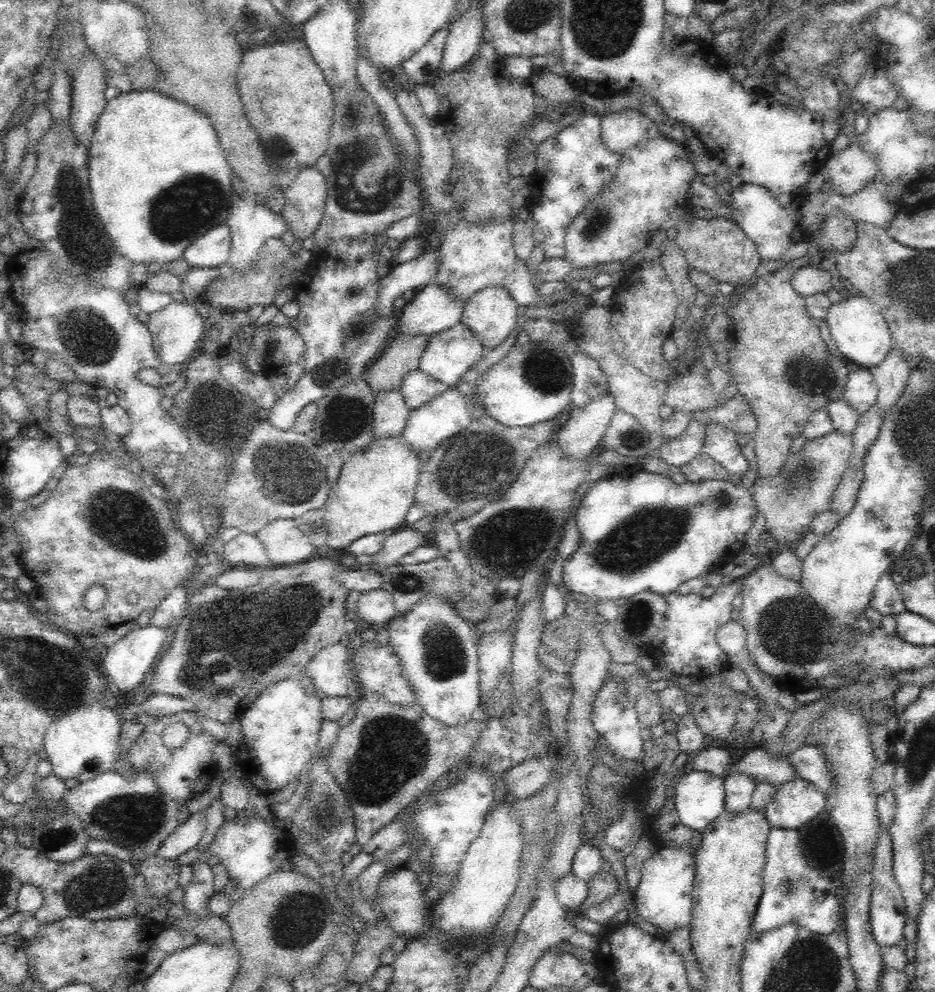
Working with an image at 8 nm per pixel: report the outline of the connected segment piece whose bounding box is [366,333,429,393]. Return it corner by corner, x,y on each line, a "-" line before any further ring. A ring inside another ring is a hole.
402,335
396,338
368,367
366,382
374,393
399,389
403,378
418,369
428,335

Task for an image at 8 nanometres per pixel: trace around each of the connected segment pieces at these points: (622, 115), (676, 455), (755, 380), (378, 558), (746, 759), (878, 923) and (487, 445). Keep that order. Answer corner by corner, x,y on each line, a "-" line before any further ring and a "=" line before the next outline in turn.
638,108
614,113
607,111
600,117
601,139
612,152
623,153
645,140
663,136
658,130
661,123
650,120
=
692,418
682,434
676,436
676,439
667,440
659,447
660,459
669,467
682,467
703,452
705,437
704,424
=
812,249
803,258
790,261
784,268
779,268
772,274
760,277
755,284
750,285
738,300
727,308
727,314
732,319
732,327
728,330
730,345
728,346
728,363
731,379
738,388
738,393
750,403
750,409
756,417
757,430
753,435
756,452
757,477
767,478
777,476
784,467
790,454
793,439
802,434
807,420
813,412
825,408
832,400
843,398
844,384
851,371
860,370
862,366
848,360
840,352
829,350
820,337
819,321
814,320
805,305
805,297
798,294
791,283
792,275
803,266
816,263
821,259
821,251
=
404,525
397,531
389,532
380,552
373,554
373,561
367,566
369,570
378,570
392,566
415,548
432,543
431,536
422,534
412,526
=
750,746
750,750
736,763
732,764
726,775
733,772
748,773
756,784
765,782
778,786
782,782
794,780
796,771
788,759
776,758
764,752
762,746
=
882,825
879,826
878,838
873,856
873,871
870,898
870,925
874,940
882,946
897,945
904,938
907,918
904,897
893,873
893,844
891,834
=
482,416
473,421
450,440
444,440
438,448
431,452
430,460
420,467
419,482
416,486
415,503
426,507
428,515
444,514
470,517
479,512
486,504
498,500
517,480
530,456
550,441
554,440
554,432
550,420
534,424
531,427
507,427
496,419

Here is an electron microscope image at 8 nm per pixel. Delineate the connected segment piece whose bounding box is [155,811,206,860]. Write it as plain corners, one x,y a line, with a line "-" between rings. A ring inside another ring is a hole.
198,811
182,824
158,848
156,855
163,859
177,859
178,856
197,848
198,842
204,834
206,828
206,818
204,811

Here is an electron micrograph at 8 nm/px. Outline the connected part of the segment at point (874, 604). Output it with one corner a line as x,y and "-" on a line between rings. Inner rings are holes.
886,570
883,576
880,576
869,606
877,610
882,616
893,614
895,617
907,610
898,586
892,581
890,575
890,571

